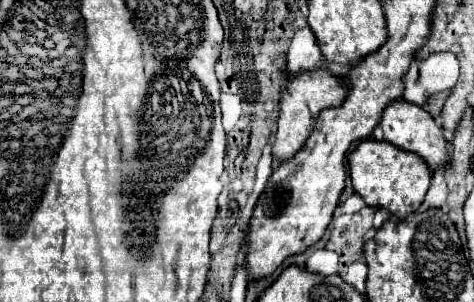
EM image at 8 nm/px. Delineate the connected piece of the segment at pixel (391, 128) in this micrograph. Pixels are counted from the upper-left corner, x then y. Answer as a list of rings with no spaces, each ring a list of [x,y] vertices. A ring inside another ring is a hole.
[[[403,99],[393,101],[385,111],[383,111],[383,119],[381,119],[381,129],[385,133],[385,141],[389,141],[391,145],[403,149],[403,151],[411,151],[417,153],[421,159],[425,159],[425,163],[429,165],[431,173],[437,169],[443,169],[451,163],[449,157],[449,147],[447,147],[447,139],[443,135],[443,131],[439,129],[439,125],[433,121],[433,117],[423,109],[417,107],[413,103],[407,103]]]

